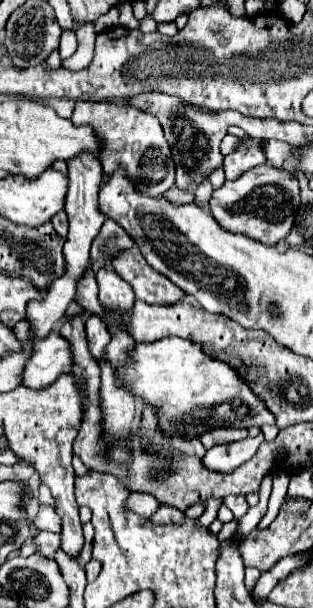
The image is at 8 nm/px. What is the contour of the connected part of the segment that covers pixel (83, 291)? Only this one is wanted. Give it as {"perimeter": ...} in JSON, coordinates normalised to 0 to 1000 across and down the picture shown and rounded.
{"perimeter":[[[281,442],[275,446],[275,456],[262,456],[262,462],[249,462],[249,482],[243,482],[243,495],[281,508],[288,515],[300,518],[319,518],[332,528],[339,528],[339,518],[332,518],[332,508],[326,502],[313,498],[313,472],[307,472],[307,456],[300,449]]]}

